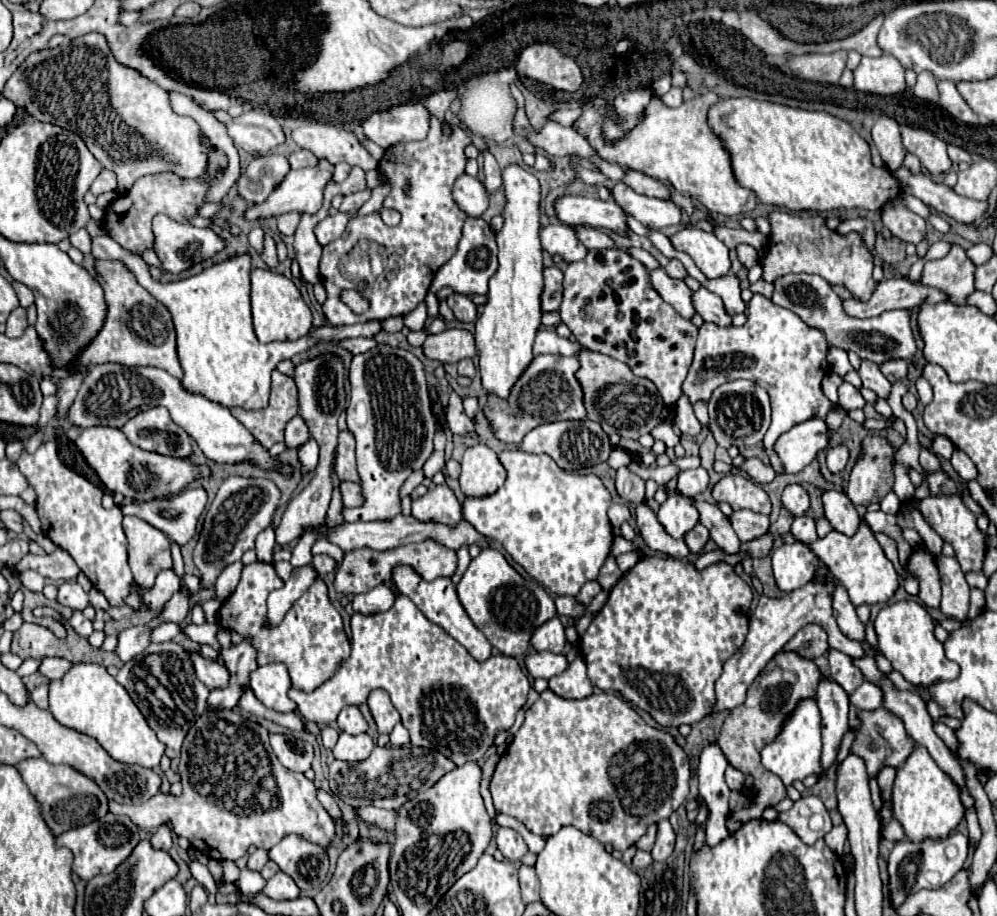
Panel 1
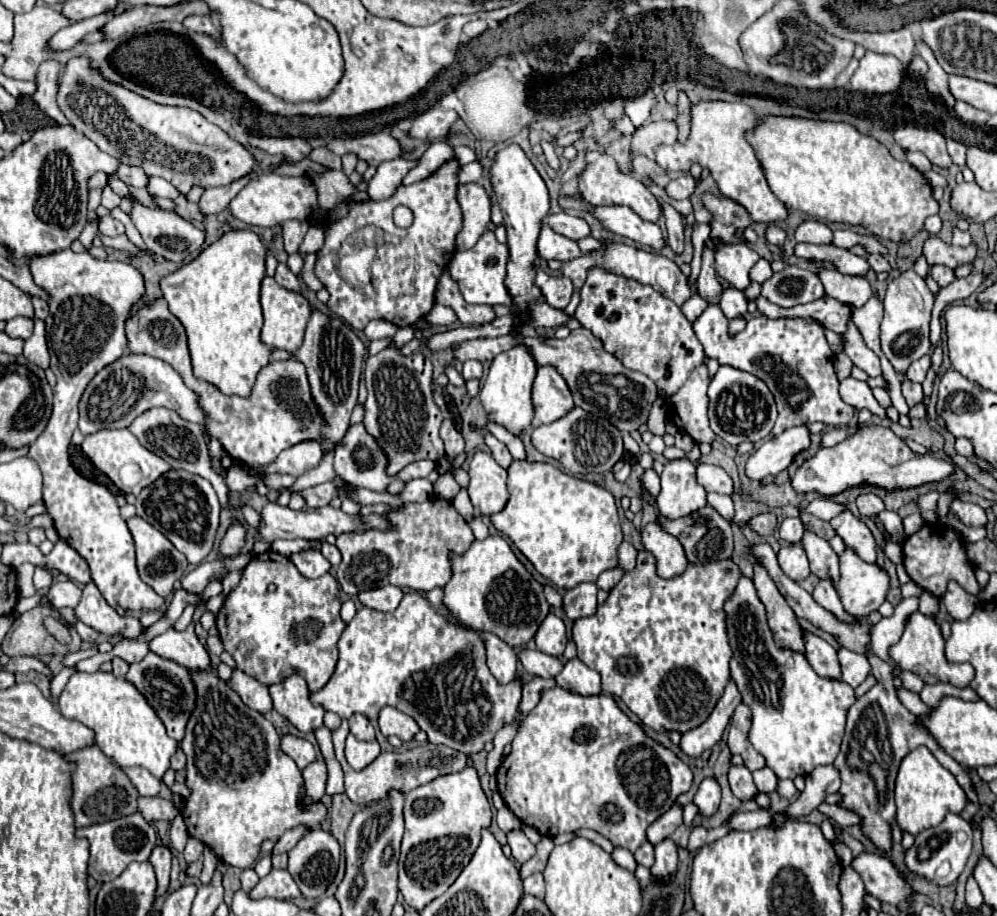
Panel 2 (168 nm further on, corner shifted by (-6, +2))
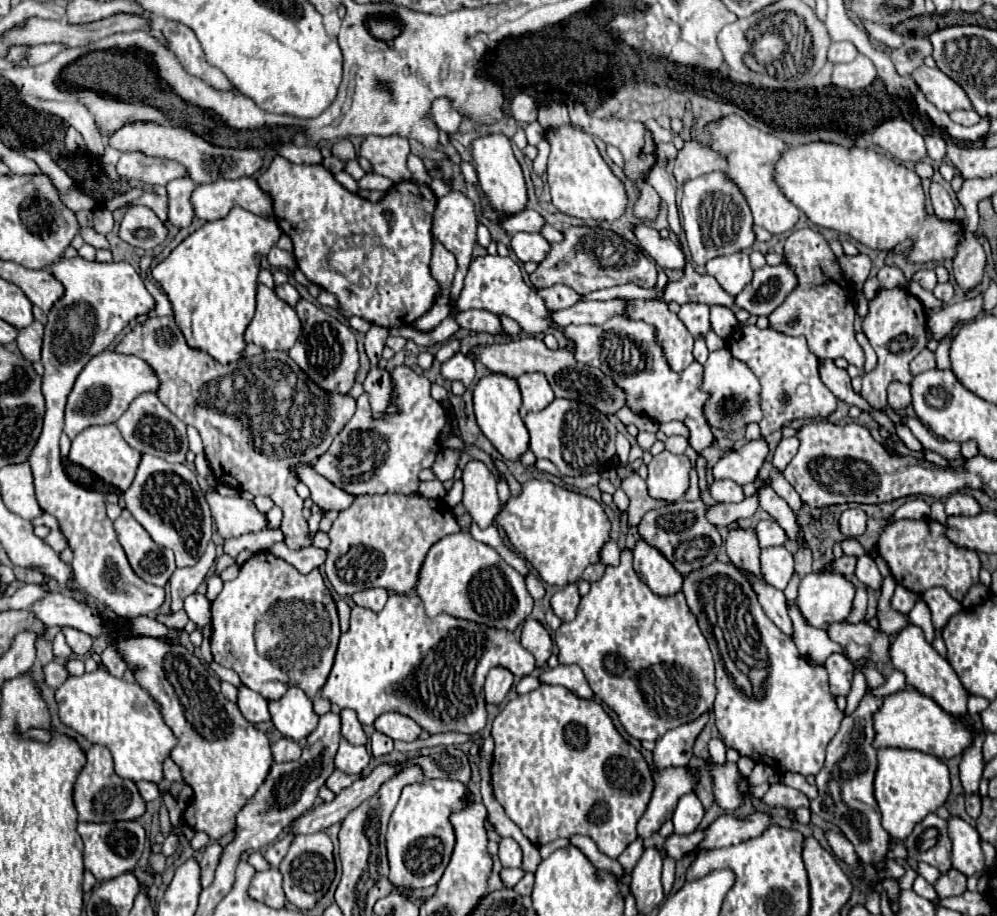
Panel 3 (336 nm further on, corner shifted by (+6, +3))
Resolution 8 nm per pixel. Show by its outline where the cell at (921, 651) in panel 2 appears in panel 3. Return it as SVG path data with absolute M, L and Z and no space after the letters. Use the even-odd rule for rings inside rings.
M915 624L905 626L897 636L891 638L893 644L889 646L889 656L891 656L891 664L901 670L907 678L907 684L911 684L913 688L917 688L921 694L937 700L937 704L947 710L949 714L967 720L967 690L963 688L959 676L955 674L955 670L951 668L951 664L941 658L935 648L925 640L923 630Z

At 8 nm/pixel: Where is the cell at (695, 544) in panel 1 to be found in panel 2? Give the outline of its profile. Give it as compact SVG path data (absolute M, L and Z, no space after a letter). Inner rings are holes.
M705 505L691 515L679 517L679 519L667 519L663 515L657 517L657 523L667 531L669 535L677 537L679 543L685 549L687 561L701 565L701 563L713 563L713 561L723 561L729 559L733 553L733 533L731 533L731 523L723 519L711 505Z

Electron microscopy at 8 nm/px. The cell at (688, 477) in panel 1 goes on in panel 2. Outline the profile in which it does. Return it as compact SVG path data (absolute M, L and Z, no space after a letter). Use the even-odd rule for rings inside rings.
M697 465L697 481L705 487L705 491L715 491L721 495L733 495L733 479L715 465Z

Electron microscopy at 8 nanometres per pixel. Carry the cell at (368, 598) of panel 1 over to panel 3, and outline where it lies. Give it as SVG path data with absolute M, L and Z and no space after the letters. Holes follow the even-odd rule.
M371 588L371 590L363 590L363 592L357 592L353 594L353 602L357 606L363 606L363 608L369 608L373 612L379 612L383 610L385 602L387 602L387 590L385 588Z

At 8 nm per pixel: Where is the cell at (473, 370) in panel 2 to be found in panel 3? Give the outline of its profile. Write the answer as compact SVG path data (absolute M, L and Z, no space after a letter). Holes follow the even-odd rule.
M457 352L451 360L447 360L441 366L441 374L447 380L461 380L465 386L469 386L475 378L475 368L473 368L473 360L467 358L465 354Z

